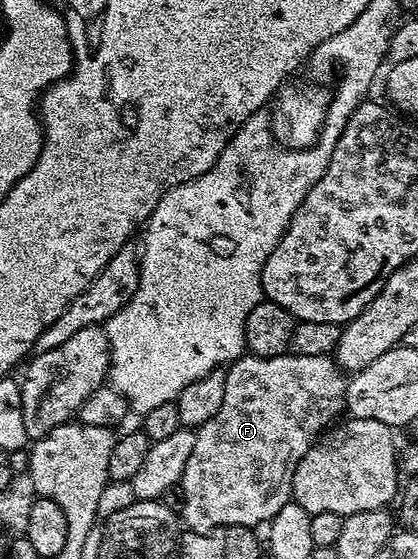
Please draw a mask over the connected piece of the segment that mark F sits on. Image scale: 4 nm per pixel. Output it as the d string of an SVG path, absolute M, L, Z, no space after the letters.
M243 354L225 369L225 374L224 403L194 432L196 447L182 475L184 506L180 520L192 532L213 532L232 526L254 528L269 522L285 504L291 503L297 464L338 420L337 416L343 415L346 406L348 376L333 355L256 357Z

